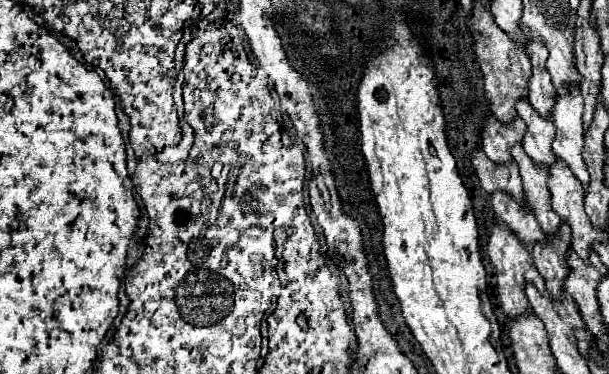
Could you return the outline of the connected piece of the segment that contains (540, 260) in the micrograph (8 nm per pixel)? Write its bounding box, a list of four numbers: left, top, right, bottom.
[532,222,572,300]

